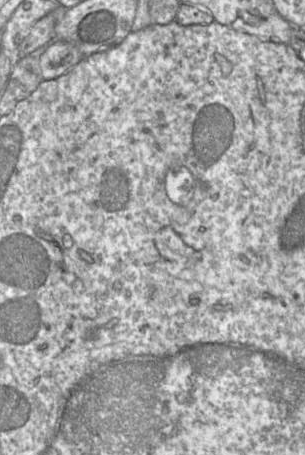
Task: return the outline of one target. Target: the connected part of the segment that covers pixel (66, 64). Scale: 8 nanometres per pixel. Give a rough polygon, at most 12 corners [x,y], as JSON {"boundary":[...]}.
{"boundary":[[53,40],[40,56],[43,80],[55,79],[85,55]]}

